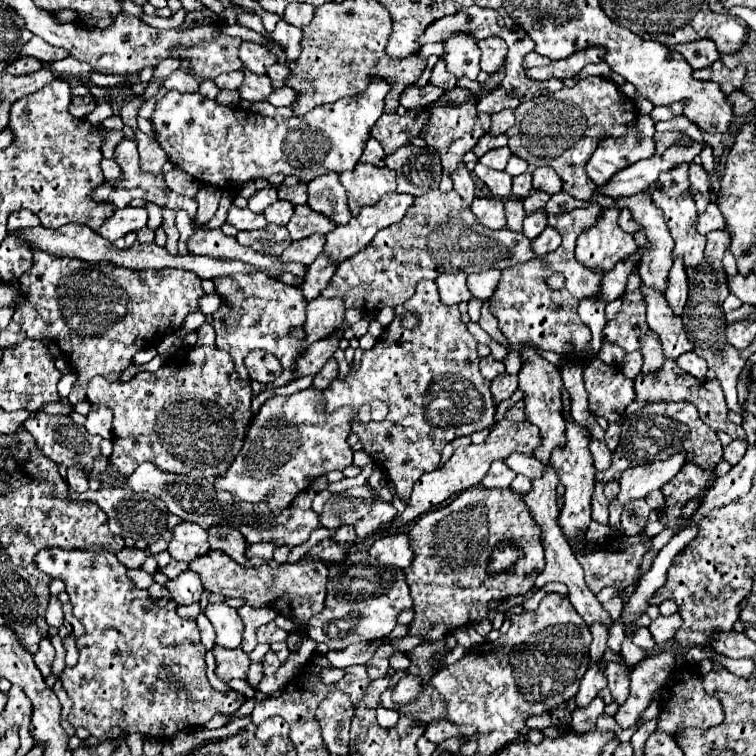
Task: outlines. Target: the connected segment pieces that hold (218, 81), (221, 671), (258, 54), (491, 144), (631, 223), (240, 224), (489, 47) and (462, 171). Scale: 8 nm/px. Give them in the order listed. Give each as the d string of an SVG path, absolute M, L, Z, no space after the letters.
M228 72L228 74L222 74L222 76L218 76L218 78L214 78L214 84L220 88L220 90L224 90L224 88L228 88L228 90L238 90L240 88L240 84L242 84L242 80L244 80L244 72Z
M214 646L214 656L216 656L216 674L228 682L232 678L246 678L248 666L250 666L250 658L242 652L242 648L222 648L222 646Z
M242 42L240 58L242 58L244 66L254 74L264 74L266 68L276 62L276 56L270 50L266 50L264 46L254 44L254 42Z
M486 134L486 136L482 136L482 138L478 140L478 144L476 144L476 148L474 148L472 152L474 152L478 158L482 158L486 152L490 152L490 150L494 150L494 148L506 146L506 142L508 142L506 134L500 134L500 136L490 136L490 134Z
M624 208L624 210L622 210L618 224L620 224L628 234L636 234L636 232L642 228L642 226L640 226L632 216L630 216L630 210L628 210L628 208Z
M234 204L228 210L226 222L236 226L238 230L260 230L266 226L266 218L262 214L254 214L248 208L238 208Z
M484 38L478 42L478 48L482 50L482 58L480 58L480 68L488 74L496 72L504 58L506 58L506 42L502 38Z
M458 164L458 168L450 174L450 178L454 180L454 190L460 194L462 200L466 200L466 204L472 204L474 200L474 182L472 182L472 176L466 168L466 164Z

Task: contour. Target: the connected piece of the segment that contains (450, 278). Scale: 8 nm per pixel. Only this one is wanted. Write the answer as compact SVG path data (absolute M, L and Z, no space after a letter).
M458 272L458 274L440 274L436 278L442 304L450 306L450 304L468 302L472 298L472 294L466 288L466 276L468 276L466 272Z

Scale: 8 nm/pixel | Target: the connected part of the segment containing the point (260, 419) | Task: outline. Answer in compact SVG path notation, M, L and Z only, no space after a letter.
M308 388L292 396L268 398L260 406L252 424L248 426L244 446L238 452L232 466L228 468L226 478L216 478L216 490L228 490L232 496L246 502L268 502L270 508L290 506L298 492L310 488L314 478L330 470L344 470L346 466L352 464L352 448L348 448L346 438L350 434L350 424L354 422L354 416L356 410L352 408L326 412L326 400L322 400L322 390L316 388Z

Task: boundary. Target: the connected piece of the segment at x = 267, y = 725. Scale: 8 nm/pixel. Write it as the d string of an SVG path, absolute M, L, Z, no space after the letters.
M274 716L274 718L268 718L264 720L258 730L256 730L256 738L260 742L268 742L274 734L280 734L280 736L288 736L288 724L280 718L280 716Z

